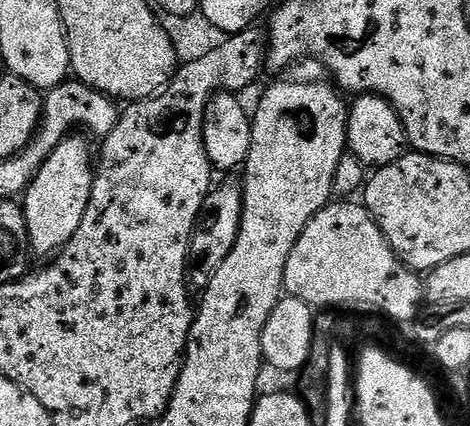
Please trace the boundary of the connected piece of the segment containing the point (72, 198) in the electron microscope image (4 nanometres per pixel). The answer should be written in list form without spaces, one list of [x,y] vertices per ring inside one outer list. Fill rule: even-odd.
[[[70,135],[54,149],[52,154],[42,163],[35,179],[29,183],[22,194],[22,208],[26,227],[28,228],[28,244],[31,252],[43,259],[51,259],[74,239],[74,231],[82,224],[82,215],[86,215],[86,207],[90,203],[90,191],[94,176],[94,149],[88,146],[89,138],[84,135]]]

